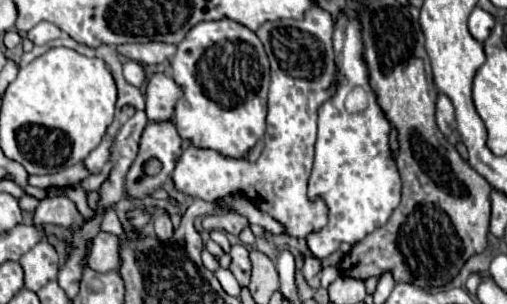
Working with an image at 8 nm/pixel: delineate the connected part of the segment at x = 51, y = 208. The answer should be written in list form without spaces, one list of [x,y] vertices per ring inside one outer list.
[[[45,198],[33,212],[35,226],[59,226],[65,230],[77,230],[85,218],[79,214],[69,198]]]

